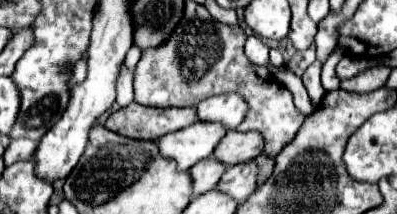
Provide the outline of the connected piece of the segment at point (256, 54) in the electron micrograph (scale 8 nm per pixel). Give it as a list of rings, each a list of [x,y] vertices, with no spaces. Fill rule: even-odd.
[[[249,36],[247,38],[247,44],[245,44],[245,54],[247,58],[257,64],[257,66],[265,66],[269,62],[269,48],[267,44],[263,44],[259,38],[255,36]]]

